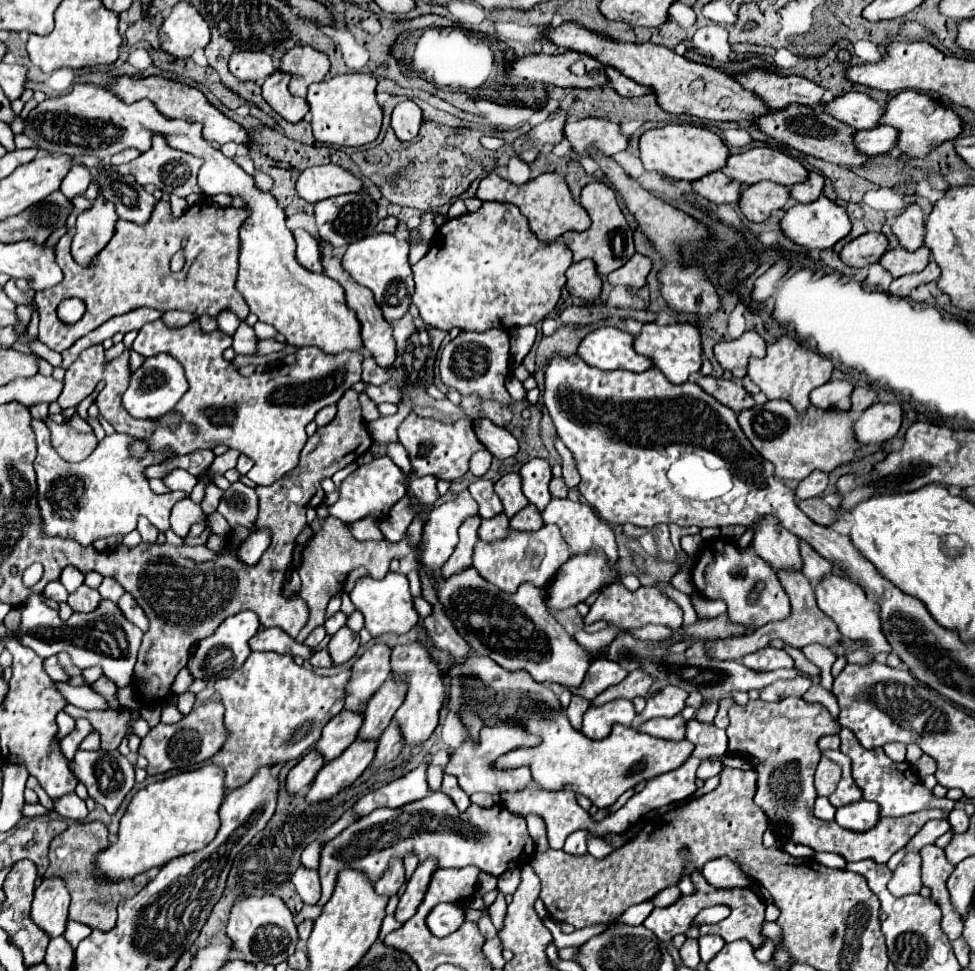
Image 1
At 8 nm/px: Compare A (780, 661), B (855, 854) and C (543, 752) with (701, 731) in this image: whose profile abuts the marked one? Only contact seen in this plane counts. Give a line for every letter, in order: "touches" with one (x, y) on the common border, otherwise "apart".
A: apart
B: touches (727, 740)
C: touches (691, 743)

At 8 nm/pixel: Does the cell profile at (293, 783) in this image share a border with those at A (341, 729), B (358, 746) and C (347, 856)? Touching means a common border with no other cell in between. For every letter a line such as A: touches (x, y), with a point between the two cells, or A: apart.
A: touches (320, 753)
B: touches (315, 776)
C: apart

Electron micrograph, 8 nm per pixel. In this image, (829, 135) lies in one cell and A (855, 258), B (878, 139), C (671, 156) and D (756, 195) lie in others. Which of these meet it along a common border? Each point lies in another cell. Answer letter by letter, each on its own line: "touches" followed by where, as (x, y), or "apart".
A: apart
B: touches (856, 146)
C: apart
D: apart

